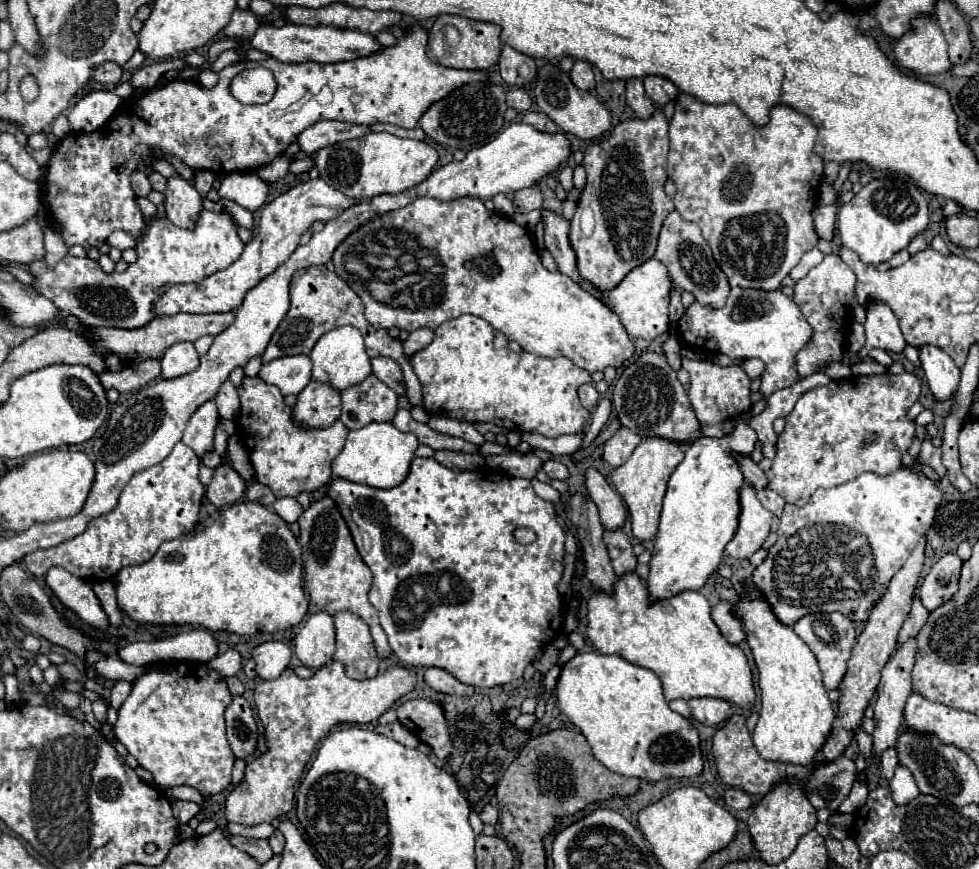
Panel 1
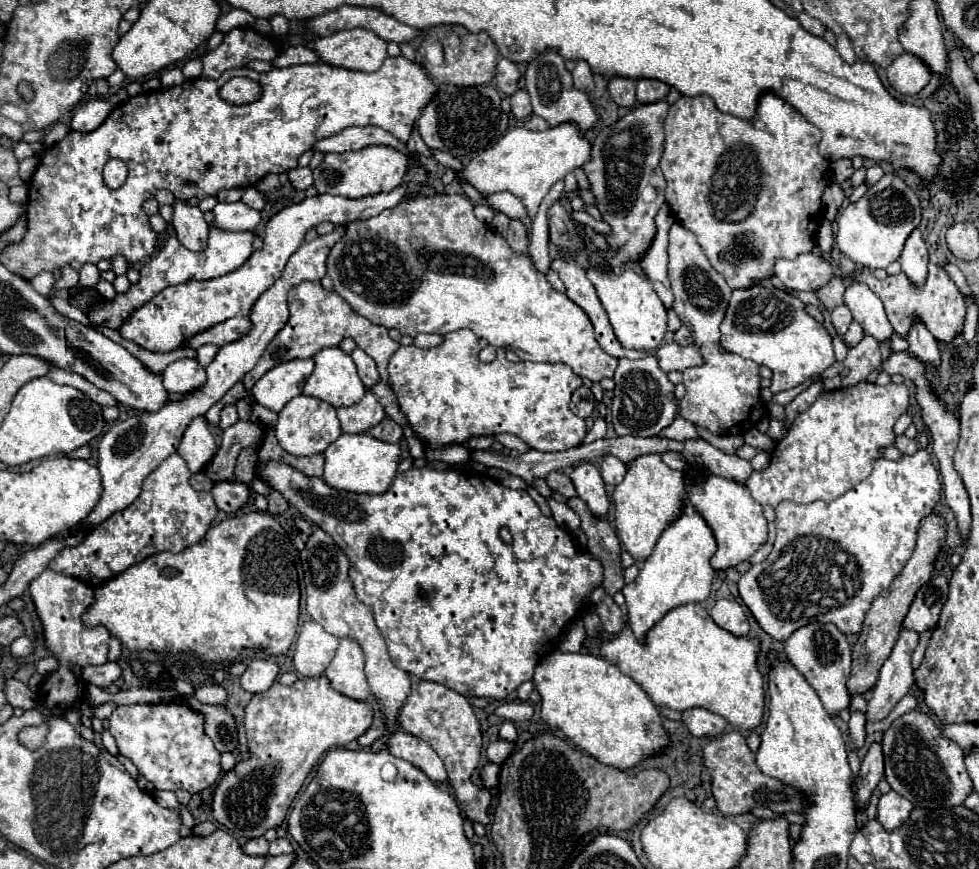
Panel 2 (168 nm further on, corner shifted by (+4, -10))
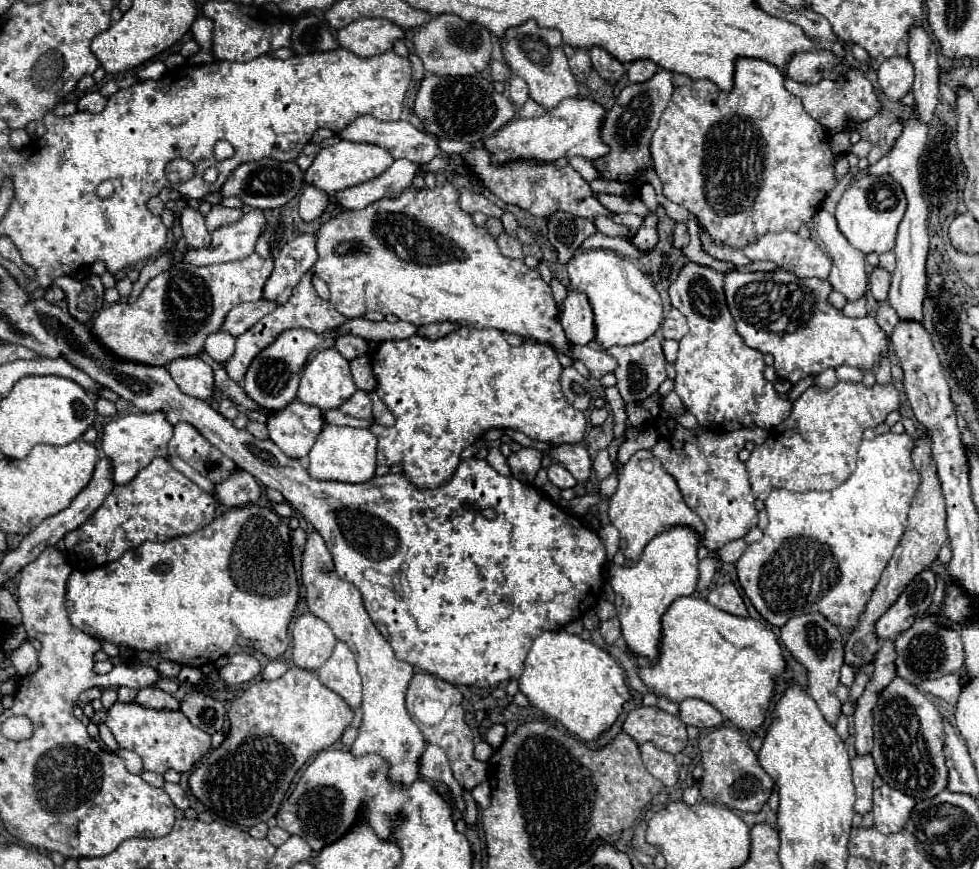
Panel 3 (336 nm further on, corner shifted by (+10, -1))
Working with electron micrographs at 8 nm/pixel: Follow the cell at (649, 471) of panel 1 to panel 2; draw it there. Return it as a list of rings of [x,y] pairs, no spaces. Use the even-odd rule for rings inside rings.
[[[643,454],[635,458],[621,484],[613,490],[613,504],[615,504],[615,526],[623,548],[635,558],[645,560],[661,532],[679,516],[679,510],[685,500],[685,474],[681,470],[671,470],[663,460],[661,454]]]

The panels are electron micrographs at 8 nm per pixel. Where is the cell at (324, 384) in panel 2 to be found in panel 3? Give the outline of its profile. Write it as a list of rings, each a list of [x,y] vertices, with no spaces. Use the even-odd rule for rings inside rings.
[[[325,349],[307,363],[301,385],[299,385],[299,401],[307,405],[315,405],[319,409],[337,409],[343,401],[347,401],[357,391],[349,361],[343,359],[335,349]]]

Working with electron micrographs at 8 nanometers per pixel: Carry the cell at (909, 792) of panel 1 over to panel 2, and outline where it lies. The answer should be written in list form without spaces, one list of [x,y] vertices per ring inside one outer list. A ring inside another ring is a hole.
[[[889,790],[879,798],[879,808],[877,808],[877,820],[883,824],[883,828],[899,828],[911,814],[913,804],[897,794],[895,790]]]

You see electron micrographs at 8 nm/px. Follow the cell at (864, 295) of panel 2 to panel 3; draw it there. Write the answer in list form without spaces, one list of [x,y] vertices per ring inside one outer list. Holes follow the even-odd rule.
[[[819,209],[815,213],[815,217],[811,219],[809,223],[811,227],[811,239],[821,245],[821,249],[827,253],[827,257],[831,259],[831,273],[829,273],[829,283],[833,285],[835,291],[843,293],[849,301],[855,301],[859,299],[861,295],[865,295],[867,291],[867,273],[865,273],[865,255],[861,251],[857,251],[849,241],[847,237],[839,231],[837,227],[837,219],[827,213],[825,209]]]

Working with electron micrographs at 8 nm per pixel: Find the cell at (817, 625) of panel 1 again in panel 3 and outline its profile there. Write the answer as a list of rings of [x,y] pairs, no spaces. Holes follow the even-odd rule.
[[[807,613],[807,615],[789,619],[781,627],[781,641],[791,651],[791,655],[805,665],[805,669],[809,673],[807,693],[815,699],[815,703],[819,705],[827,723],[831,727],[835,727],[837,717],[841,713],[841,703],[835,695],[835,689],[839,685],[839,669],[843,665],[843,643],[841,643],[841,635],[839,635],[837,627],[833,623],[829,623],[821,613]]]

